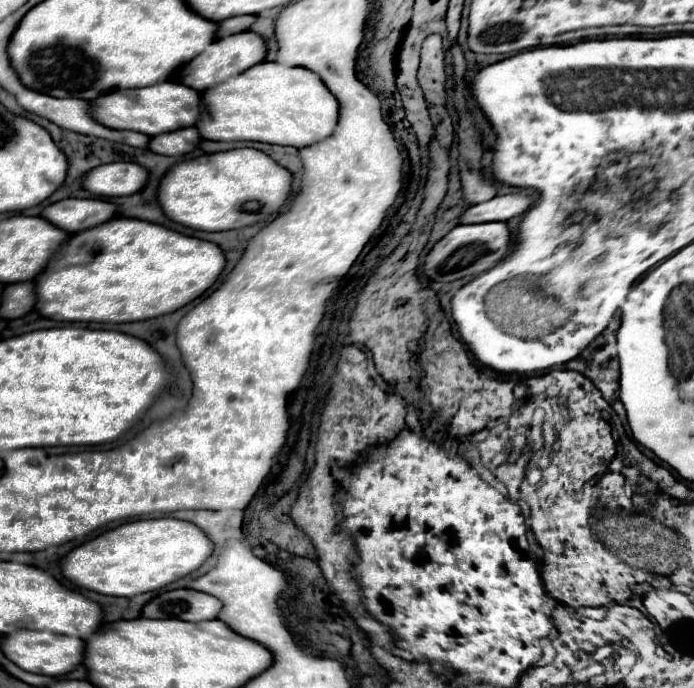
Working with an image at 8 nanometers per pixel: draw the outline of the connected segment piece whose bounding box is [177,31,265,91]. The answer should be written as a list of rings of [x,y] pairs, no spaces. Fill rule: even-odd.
[[[243,31],[243,33],[235,33],[235,35],[227,35],[221,39],[215,39],[211,45],[207,45],[197,57],[193,57],[187,65],[183,65],[179,69],[179,83],[189,85],[195,91],[203,91],[215,83],[221,83],[245,69],[249,69],[251,65],[261,63],[265,57],[265,43],[259,35],[251,33],[251,31]]]

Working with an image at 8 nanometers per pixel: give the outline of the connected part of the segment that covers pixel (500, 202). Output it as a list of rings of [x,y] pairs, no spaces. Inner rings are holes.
[[[503,195],[491,201],[467,207],[459,217],[459,223],[489,223],[489,221],[509,221],[515,215],[525,213],[531,207],[531,199],[525,195]]]

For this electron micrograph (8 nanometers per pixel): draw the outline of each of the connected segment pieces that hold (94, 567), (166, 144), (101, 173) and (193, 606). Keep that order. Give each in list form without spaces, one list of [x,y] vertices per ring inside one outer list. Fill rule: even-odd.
[[[171,517],[123,523],[75,547],[61,559],[61,573],[73,585],[103,595],[133,597],[161,589],[195,571],[211,555],[211,541],[189,521]]]
[[[177,129],[173,133],[161,133],[157,137],[151,137],[149,149],[159,155],[187,155],[199,145],[201,137],[197,129]]]
[[[107,163],[83,177],[83,189],[101,197],[133,195],[147,183],[147,171],[135,163]]]
[[[171,589],[151,599],[141,615],[149,619],[181,619],[181,621],[205,621],[215,619],[221,611],[217,597],[195,589]]]

